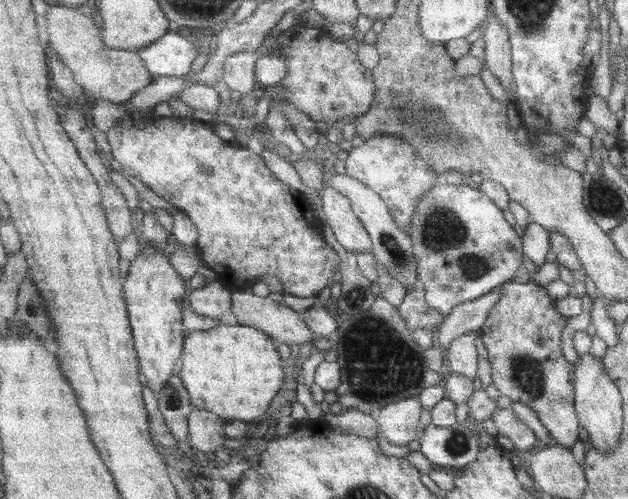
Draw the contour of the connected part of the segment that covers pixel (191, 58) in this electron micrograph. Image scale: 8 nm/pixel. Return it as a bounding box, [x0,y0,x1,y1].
[138,32,202,77]

